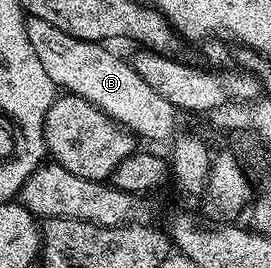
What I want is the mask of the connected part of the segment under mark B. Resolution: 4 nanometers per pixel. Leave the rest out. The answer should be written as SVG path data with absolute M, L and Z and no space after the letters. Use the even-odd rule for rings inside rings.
M32 18L27 19L27 36L29 45L33 45L33 53L37 53L39 67L49 73L56 88L81 96L140 138L163 141L176 134L178 108L146 84L134 64L119 57L109 49L110 46L72 37L49 25L49 21Z

